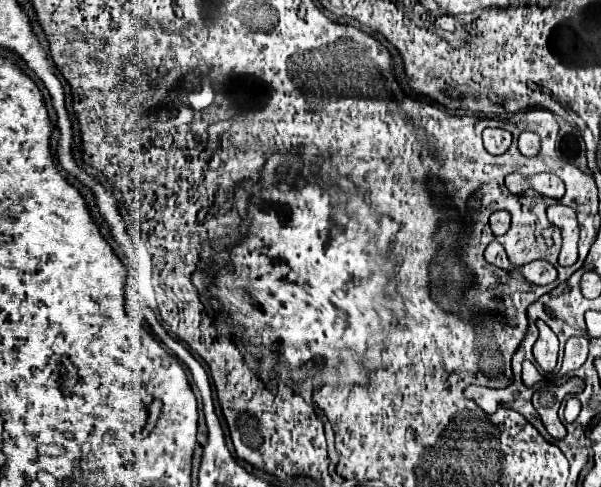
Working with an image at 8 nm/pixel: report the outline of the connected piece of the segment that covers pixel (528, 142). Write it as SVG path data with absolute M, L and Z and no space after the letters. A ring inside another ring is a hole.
M523 132L519 136L519 150L521 152L539 152L541 142L539 142L539 134L535 132Z

